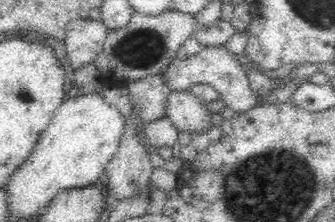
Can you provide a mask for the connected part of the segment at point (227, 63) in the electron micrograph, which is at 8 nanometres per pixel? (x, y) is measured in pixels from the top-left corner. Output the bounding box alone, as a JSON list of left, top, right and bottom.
[158,46,259,114]

